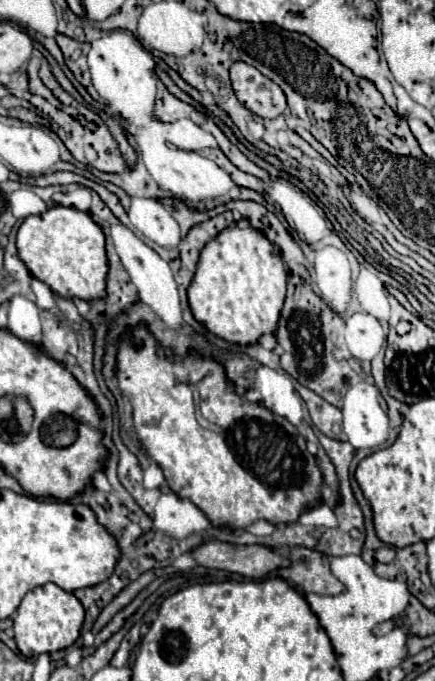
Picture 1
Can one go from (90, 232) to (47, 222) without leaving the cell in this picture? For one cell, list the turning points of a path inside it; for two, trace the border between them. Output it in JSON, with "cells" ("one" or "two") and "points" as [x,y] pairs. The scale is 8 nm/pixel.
{"cells":"one","points":[[67,215]]}

